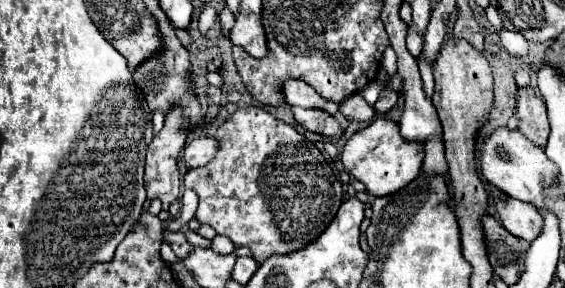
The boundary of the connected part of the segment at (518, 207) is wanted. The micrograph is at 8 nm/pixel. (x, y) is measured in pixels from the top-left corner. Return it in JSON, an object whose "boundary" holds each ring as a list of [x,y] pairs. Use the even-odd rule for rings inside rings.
{"boundary":[[[491,189],[489,195],[499,213],[501,225],[509,233],[525,241],[531,241],[531,237],[537,237],[537,233],[541,231],[541,215],[531,203],[517,201],[507,193],[503,193],[501,189]]]}

